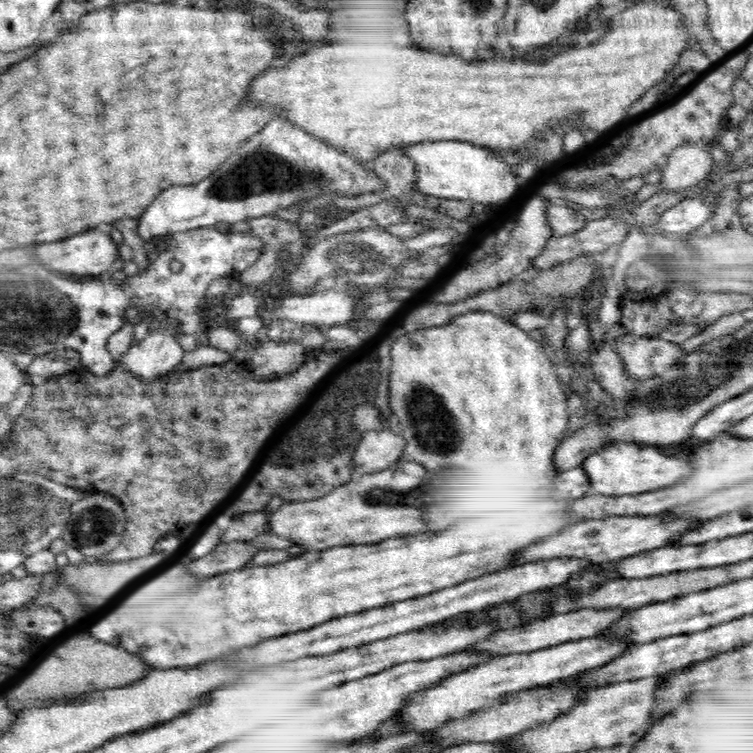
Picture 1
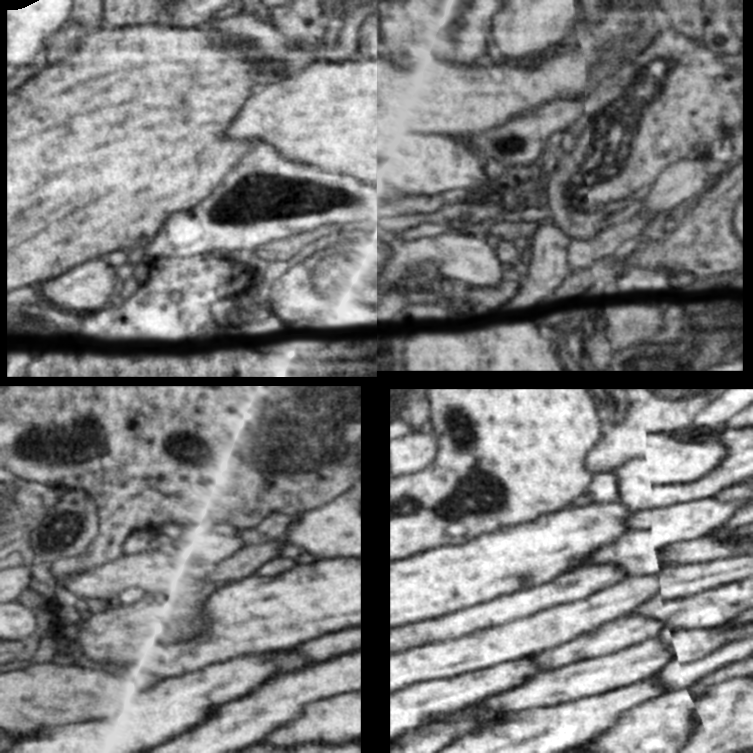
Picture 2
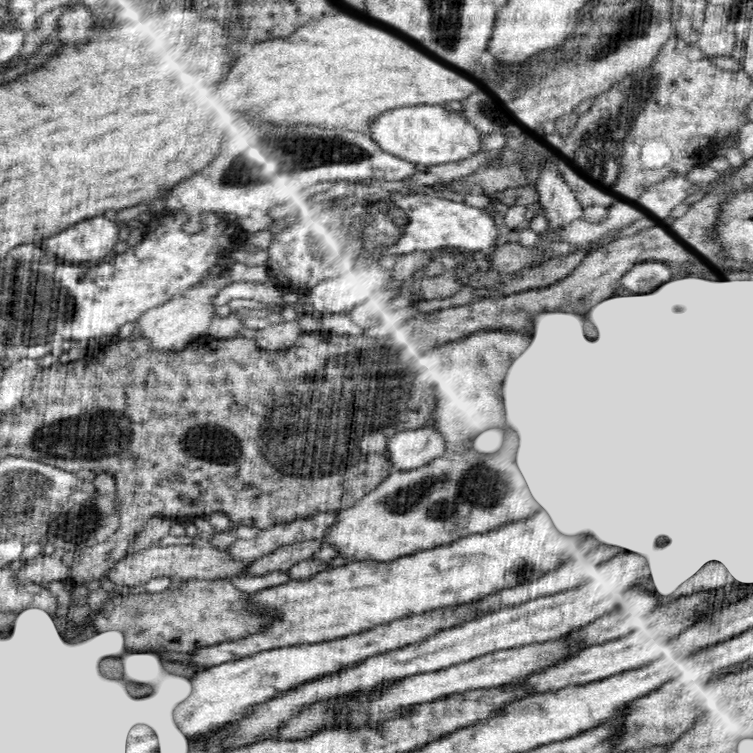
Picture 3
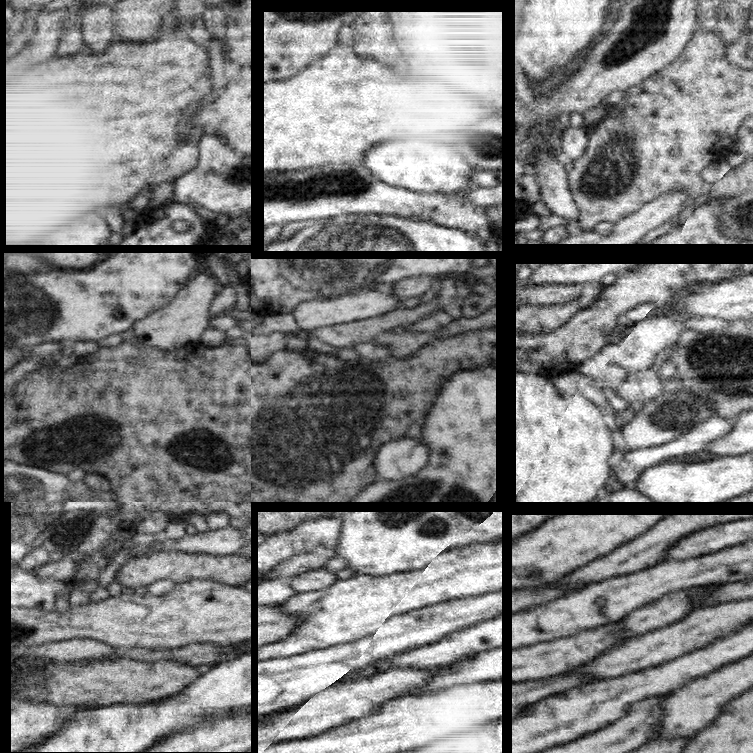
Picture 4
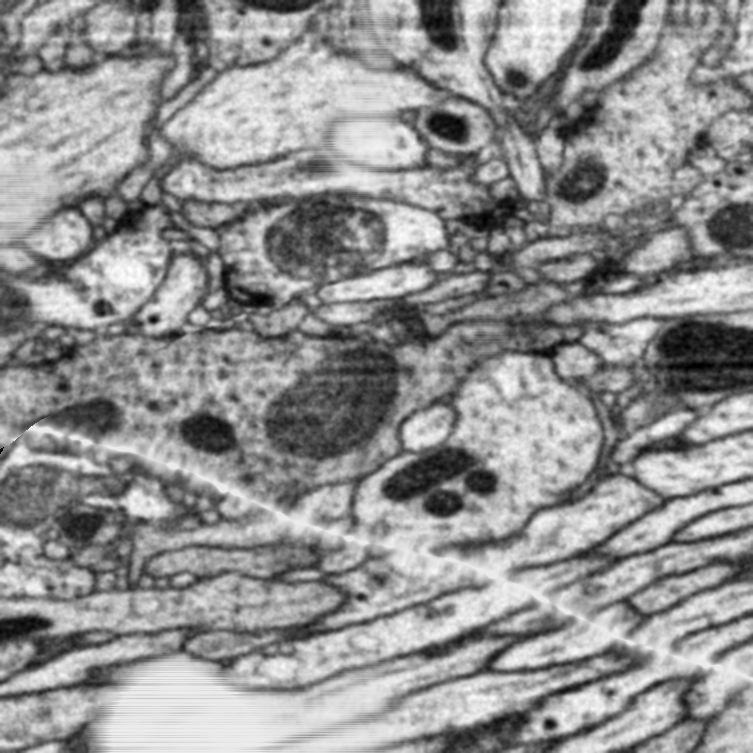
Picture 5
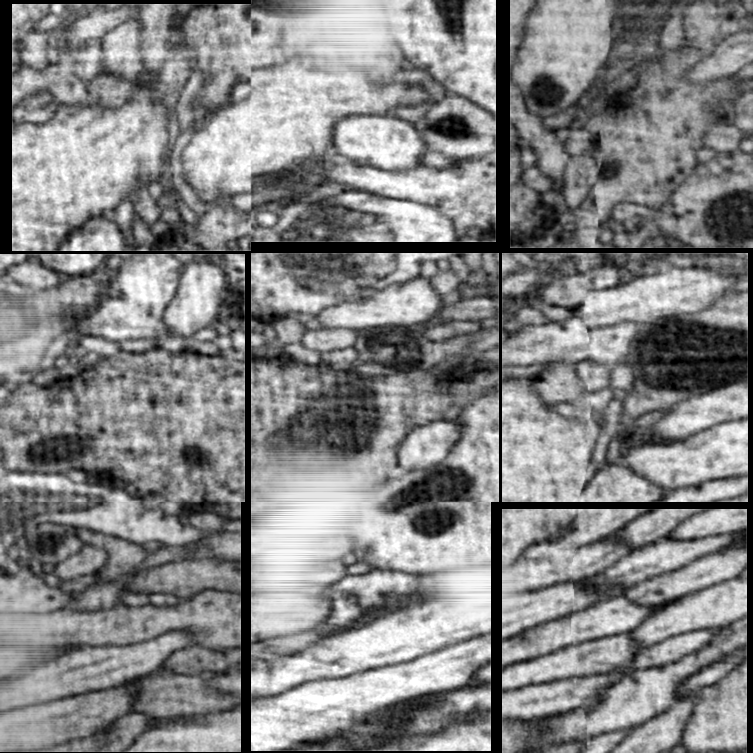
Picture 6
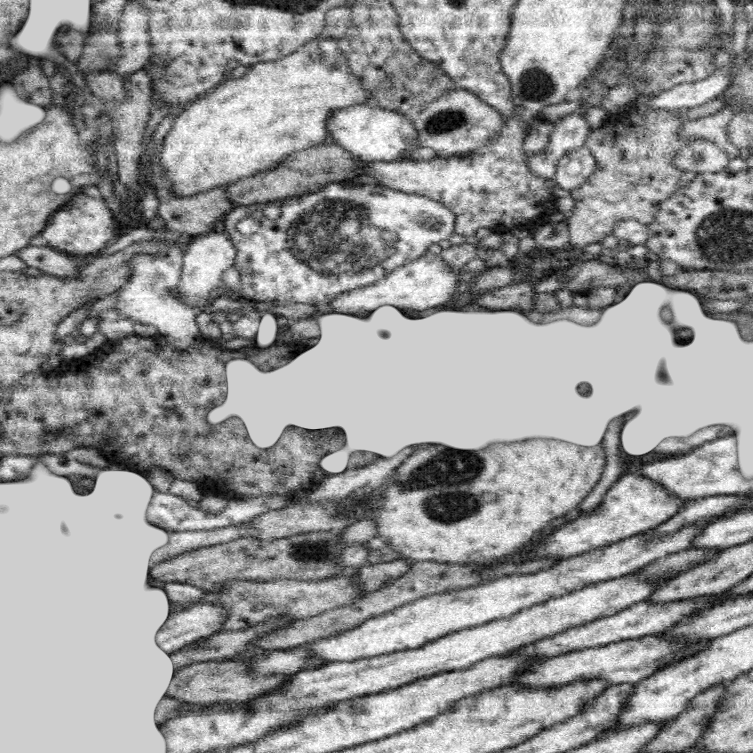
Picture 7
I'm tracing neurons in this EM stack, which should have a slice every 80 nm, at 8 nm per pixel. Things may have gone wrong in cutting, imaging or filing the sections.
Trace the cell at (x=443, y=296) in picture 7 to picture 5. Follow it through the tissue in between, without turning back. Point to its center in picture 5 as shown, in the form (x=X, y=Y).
(x=394, y=280)

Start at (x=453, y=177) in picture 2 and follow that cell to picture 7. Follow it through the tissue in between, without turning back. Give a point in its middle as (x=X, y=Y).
(x=373, y=134)

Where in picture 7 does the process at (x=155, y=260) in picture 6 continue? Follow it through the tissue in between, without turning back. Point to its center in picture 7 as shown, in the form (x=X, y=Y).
(x=151, y=297)

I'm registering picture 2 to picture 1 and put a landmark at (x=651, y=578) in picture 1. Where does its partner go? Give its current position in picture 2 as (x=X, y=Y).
(x=668, y=571)

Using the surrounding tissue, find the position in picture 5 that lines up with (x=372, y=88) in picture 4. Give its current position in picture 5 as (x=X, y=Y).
(x=345, y=71)

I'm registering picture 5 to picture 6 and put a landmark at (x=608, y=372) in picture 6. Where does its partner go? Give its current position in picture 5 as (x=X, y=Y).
(x=619, y=378)

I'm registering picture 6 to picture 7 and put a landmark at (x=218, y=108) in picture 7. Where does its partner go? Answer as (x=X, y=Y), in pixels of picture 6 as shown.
(x=230, y=126)

